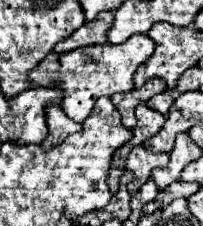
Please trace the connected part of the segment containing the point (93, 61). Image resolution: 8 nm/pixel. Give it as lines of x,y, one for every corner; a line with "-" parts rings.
135,34
131,36
127,42
123,44
95,44
95,46
83,46
65,54
57,54
51,52
47,54
47,58
29,72
29,82
35,86
59,86
63,88
63,110
67,112
67,116
75,122
83,122
89,112
93,110
93,104
99,96
113,96
115,92
129,92
133,88
133,74
135,70
153,54
155,50
155,42
151,42
151,38
147,38
147,34

